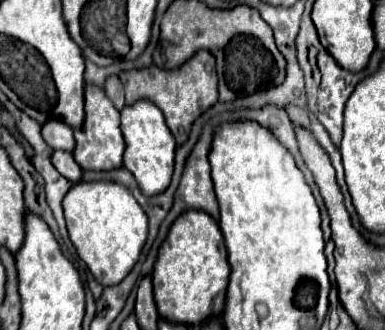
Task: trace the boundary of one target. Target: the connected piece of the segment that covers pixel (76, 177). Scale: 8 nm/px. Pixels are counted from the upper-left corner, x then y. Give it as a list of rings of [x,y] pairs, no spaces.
[[[54,151],[52,155],[52,165],[58,169],[58,173],[62,177],[66,177],[70,183],[80,183],[82,179],[82,169],[80,165],[74,161],[72,153],[64,153],[64,151]]]

